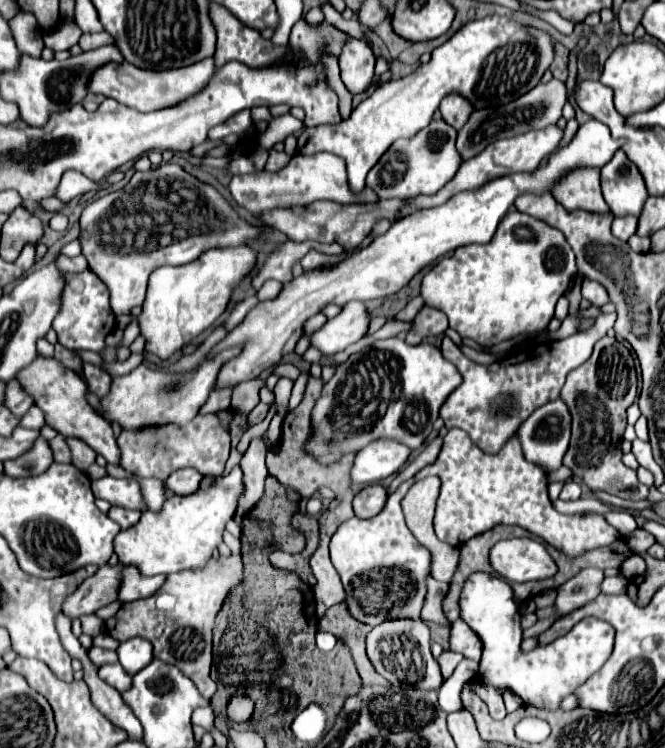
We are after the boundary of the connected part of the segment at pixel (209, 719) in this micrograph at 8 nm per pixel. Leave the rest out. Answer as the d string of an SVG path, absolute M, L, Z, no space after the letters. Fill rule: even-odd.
M200 706L200 708L196 708L194 714L192 714L192 722L204 726L206 730L210 730L210 728L214 726L214 714L212 714L212 708L210 708L210 706Z

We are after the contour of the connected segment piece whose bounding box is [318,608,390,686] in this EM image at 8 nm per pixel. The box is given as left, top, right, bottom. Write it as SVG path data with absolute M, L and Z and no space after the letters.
M338 608L338 616L324 616L318 622L320 630L332 632L336 638L340 638L352 652L352 658L356 662L358 674L364 684L382 684L390 686L386 678L382 678L370 664L366 656L366 634L372 630L368 624L356 622L350 614L348 608Z

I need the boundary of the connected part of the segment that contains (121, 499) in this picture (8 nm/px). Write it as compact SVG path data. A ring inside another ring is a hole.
M104 476L91 481L91 488L96 499L108 500L112 506L134 508L144 512L146 504L142 498L142 490L136 478L110 478Z

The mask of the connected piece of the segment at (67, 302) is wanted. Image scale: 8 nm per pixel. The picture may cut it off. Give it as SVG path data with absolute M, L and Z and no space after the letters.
M84 270L78 274L68 274L68 278L64 278L60 314L52 322L52 328L56 330L58 342L62 346L72 348L72 350L92 350L92 352L100 352L104 348L104 338L110 332L110 328L106 328L106 324L112 318L112 310L108 304L108 290L106 290L106 294L104 294L104 290L106 290L106 286L90 270Z

